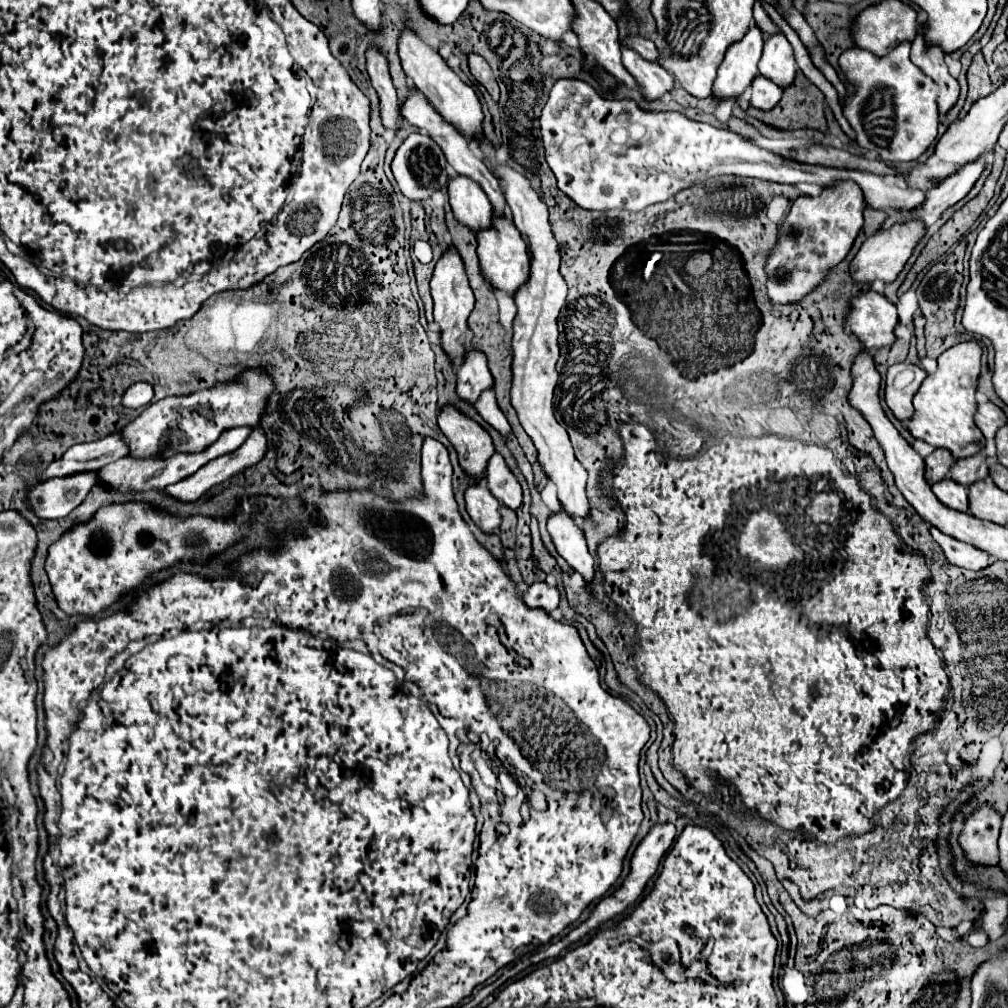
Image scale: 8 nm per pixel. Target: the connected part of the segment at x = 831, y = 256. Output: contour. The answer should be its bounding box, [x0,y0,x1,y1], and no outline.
[766,180,864,302]

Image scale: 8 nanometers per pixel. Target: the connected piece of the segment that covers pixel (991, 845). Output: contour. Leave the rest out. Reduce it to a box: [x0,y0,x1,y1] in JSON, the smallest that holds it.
[960,806,1000,864]

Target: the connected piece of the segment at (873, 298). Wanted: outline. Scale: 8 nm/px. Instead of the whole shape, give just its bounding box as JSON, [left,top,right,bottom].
[846,290,896,350]

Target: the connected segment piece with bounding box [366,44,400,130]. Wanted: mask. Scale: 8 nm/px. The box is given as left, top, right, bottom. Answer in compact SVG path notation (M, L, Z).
M372 44L366 50L366 60L368 60L368 74L370 74L370 80L372 80L372 86L380 96L384 126L390 128L390 130L396 130L400 114L398 114L396 88L392 84L390 70L388 70L388 58Z

